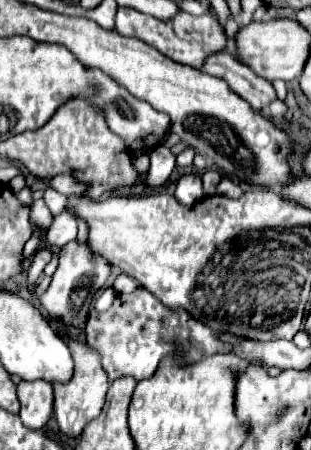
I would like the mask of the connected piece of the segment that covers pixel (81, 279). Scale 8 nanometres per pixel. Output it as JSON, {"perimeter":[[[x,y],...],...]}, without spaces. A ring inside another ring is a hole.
{"perimeter":[[[72,240],[60,250],[60,266],[52,276],[50,288],[40,296],[42,308],[60,318],[64,324],[72,324],[74,328],[84,328],[86,316],[92,304],[92,298],[98,290],[106,286],[106,280],[112,272],[112,264],[104,260],[104,256],[96,256],[86,242]]]}

